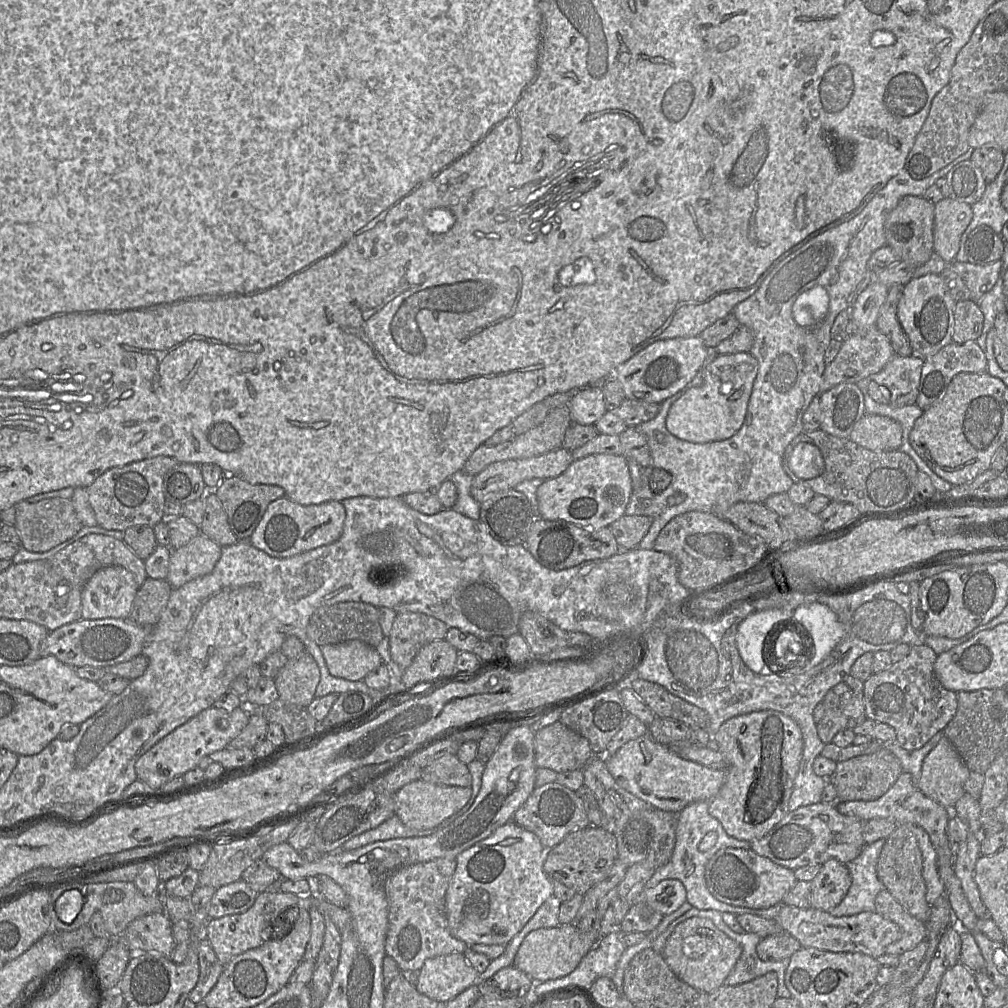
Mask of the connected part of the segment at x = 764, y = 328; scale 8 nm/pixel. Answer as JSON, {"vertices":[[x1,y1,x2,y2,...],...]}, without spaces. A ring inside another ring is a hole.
{"vertices":[[969,148,944,168,920,180,913,179,905,168,901,169,850,220,832,227,823,227,784,252,780,256,780,262,768,274,758,290,734,307,732,313,739,324,747,327,753,334,754,341,749,352,758,361,757,376,741,428,728,439,707,443,685,441,667,430,666,418,672,404,689,389,702,383,705,368,700,368,690,383,663,401,655,418,635,427,647,438,652,457,651,466,664,469,672,476,669,498,675,493,684,495,684,500,680,504,667,506,664,515,674,517,689,511,702,511,722,517,722,514,737,502,763,504,771,495,788,492,794,482,783,468,785,449,804,431,802,416,814,396,821,394,821,379,826,366,824,353,833,338,831,327,836,316,841,311,850,311,858,295,874,281,874,274,868,269,867,263,875,250,886,245,884,224,887,216,901,198,908,195,921,197,937,179,945,177,956,164,969,160,973,150]]}

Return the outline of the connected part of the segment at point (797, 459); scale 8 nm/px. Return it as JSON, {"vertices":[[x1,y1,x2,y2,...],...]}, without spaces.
{"vertices":[[799,443,788,457,789,469,799,480,811,480,820,476,825,468,821,451,811,443]]}

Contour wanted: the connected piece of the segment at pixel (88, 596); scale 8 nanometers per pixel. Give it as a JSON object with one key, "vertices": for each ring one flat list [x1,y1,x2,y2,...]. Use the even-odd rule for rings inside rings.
{"vertices":[[121,566,99,569,82,588,82,618,128,619,139,587,133,574]]}

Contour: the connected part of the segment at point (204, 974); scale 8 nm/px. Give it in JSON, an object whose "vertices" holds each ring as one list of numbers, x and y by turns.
{"vertices":[[207,938,199,942,198,958,200,974,196,986,188,996,188,1002,191,1005,203,1002,204,998,217,983,224,969,224,965,217,958]]}

